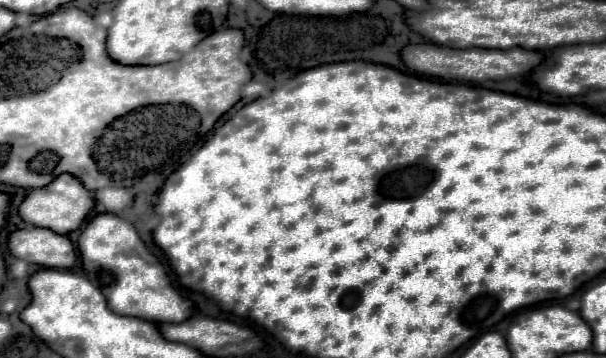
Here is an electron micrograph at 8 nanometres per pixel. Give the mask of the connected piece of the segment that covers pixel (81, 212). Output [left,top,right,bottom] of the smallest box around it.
[19,173,95,235]

